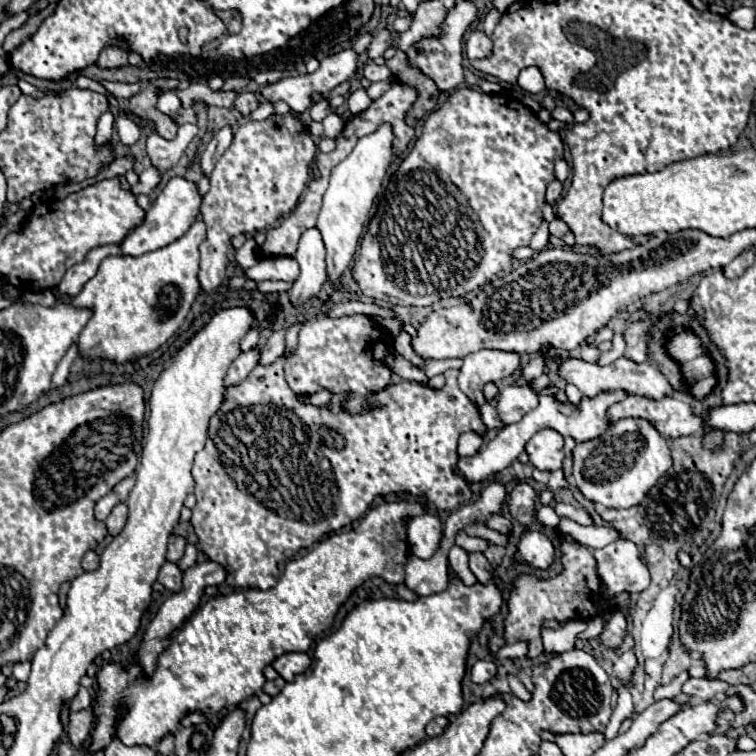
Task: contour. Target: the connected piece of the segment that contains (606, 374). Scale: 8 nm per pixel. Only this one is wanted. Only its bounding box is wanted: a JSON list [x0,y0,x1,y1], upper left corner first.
[559,357,673,399]

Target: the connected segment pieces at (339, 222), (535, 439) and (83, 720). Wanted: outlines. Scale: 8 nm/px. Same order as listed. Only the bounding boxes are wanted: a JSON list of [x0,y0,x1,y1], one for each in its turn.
[[317,125,393,289],[525,429,563,471],[67,709,93,747]]

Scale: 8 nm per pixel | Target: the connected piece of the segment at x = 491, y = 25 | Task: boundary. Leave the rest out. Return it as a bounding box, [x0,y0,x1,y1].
[483,8,501,36]

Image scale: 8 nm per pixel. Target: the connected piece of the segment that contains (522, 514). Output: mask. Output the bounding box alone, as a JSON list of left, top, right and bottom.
[509,483,537,527]

